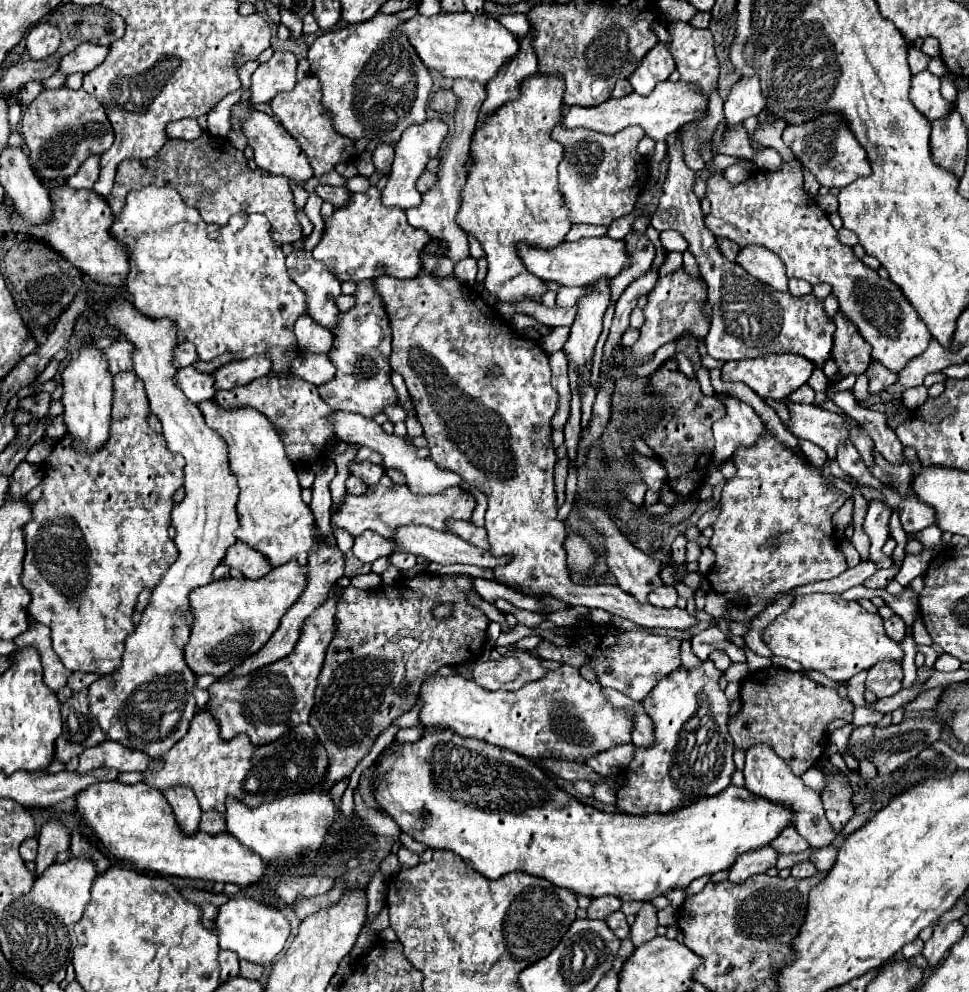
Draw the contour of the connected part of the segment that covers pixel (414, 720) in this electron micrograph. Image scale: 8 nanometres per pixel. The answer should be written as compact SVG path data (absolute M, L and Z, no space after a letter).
M414 705L414 709L410 709L408 713L404 713L400 719L394 721L398 727L414 727L418 725L418 705Z

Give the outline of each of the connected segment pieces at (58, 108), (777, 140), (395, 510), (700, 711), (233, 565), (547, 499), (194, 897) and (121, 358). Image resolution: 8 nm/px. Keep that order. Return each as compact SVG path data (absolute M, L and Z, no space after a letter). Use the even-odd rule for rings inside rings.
M44 89L22 117L22 137L34 171L48 181L66 181L90 157L110 149L114 131L100 101L84 89Z
M768 115L768 119L764 123L758 125L758 129L752 135L752 141L762 145L762 147L772 147L776 149L784 161L794 159L792 151L786 147L786 143L782 141L782 131L786 129L788 123L784 123L782 119L776 119L774 115Z
M384 475L384 479L376 485L376 491L368 491L360 497L354 497L354 495L346 497L340 511L336 515L332 515L332 527L346 529L352 535L360 535L370 529L370 531L380 533L386 539L392 539L392 531L396 531L396 527L404 527L404 525L426 525L426 527L432 527L438 531L448 531L446 519L470 521L474 507L476 507L476 497L460 495L460 491L456 491L456 487L450 487L440 494L414 494L412 491L408 491L408 485L392 483L392 479L388 475Z
M706 659L696 669L678 667L668 677L660 679L660 683L642 701L644 711L648 711L650 719L654 721L656 743L650 749L636 749L636 757L632 759L632 763L624 773L626 781L624 787L618 789L618 803L616 803L624 813L650 815L650 813L676 811L680 807L686 807L688 803L694 803L704 795L718 795L720 791L724 791L724 787L730 785L732 773L736 771L732 759L734 743L726 729L728 707L726 707L726 695L718 687L720 675L722 671L716 669L710 659Z
M240 541L228 549L222 563L228 565L230 569L242 571L250 579L260 579L262 575L272 571L272 565L268 563L268 559L264 559L258 551L252 551L252 547Z
M420 273L414 279L394 279L390 275L380 275L372 283L374 283L376 293L380 295L384 307L386 307L386 313L388 313L388 319L390 319L390 327L392 327L392 357L390 357L390 367L392 367L392 371L400 373L404 377L404 381L406 381L406 387L410 391L410 397L414 401L414 407L416 407L416 417L418 417L418 421L424 427L424 437L428 441L430 459L436 459L436 463L440 463L440 467L448 467L450 471L460 471L460 475L464 475L464 481L468 481L472 487L476 487L484 495L488 495L488 507L485 513L484 527L488 531L488 541L492 545L490 551L494 555L512 555L512 561L508 565L494 569L496 579L500 583L508 585L508 587L514 587L514 589L522 591L524 595L530 595L530 597L536 597L536 599L556 597L556 599L560 599L564 603L570 603L570 605L600 607L600 609L608 611L610 615L628 619L628 621L632 621L632 623L636 623L640 627L646 627L646 629L664 627L664 629L680 629L680 631L684 631L684 629L694 627L698 623L698 619L694 619L692 615L688 615L686 609L678 609L678 607L674 607L674 609L658 609L658 607L652 607L650 603L636 603L636 599L632 599L632 595L628 595L626 591L620 591L618 585L594 585L594 587L586 587L586 585L574 585L570 581L568 567L566 567L566 553L564 553L566 531L564 531L564 523L556 519L558 505L556 505L556 491L554 491L554 477L552 477L552 469L554 469L554 463L556 463L558 457L556 457L556 447L554 447L552 437L550 437L550 431L552 431L550 421L552 421L552 417L558 411L558 393L550 385L548 355L546 355L546 351L540 349L538 341L518 337L518 335L514 335L514 331L510 333L510 325L498 313L494 313L486 305L486 301L478 295L478 291L472 289L472 287L468 287L468 285L462 285L456 277L436 279L434 275ZM488 367L500 367L500 377L488 379Z
M182 889L182 895L196 903L202 909L202 923L212 929L212 919L216 919L216 907L220 907L220 903L228 903L228 895L224 893L210 893L210 891L198 891L198 889Z
M126 339L116 341L108 349L104 349L102 353L108 359L108 371L112 375L120 371L132 371L132 351L134 351L134 345Z

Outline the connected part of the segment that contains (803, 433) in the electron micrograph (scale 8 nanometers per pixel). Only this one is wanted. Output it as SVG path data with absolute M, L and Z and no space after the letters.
M790 399L784 403L790 411L790 421L788 421L790 433L796 435L798 439L806 439L822 447L830 459L834 459L836 449L850 439L848 423L842 415L830 413L816 405L792 403Z

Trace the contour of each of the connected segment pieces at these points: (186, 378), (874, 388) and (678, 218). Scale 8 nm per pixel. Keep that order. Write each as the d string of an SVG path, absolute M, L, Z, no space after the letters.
M184 367L176 373L176 383L184 391L184 395L192 403L200 403L206 399L212 399L216 395L214 383L212 383L212 373L200 373L194 367Z
M872 363L866 371L868 379L870 379L870 393L878 395L878 391L888 389L892 383L896 383L896 375L892 371L888 371L886 367L882 367L880 363Z
M680 135L676 145L668 149L670 167L664 181L664 195L660 199L660 207L652 215L652 227L662 231L674 229L684 235L688 241L688 249L696 257L700 265L700 275L708 283L708 303L712 305L712 327L706 335L708 355L722 361L736 359L756 359L772 353L794 353L802 355L818 367L824 367L828 359L832 359L832 343L836 325L824 313L824 305L812 293L802 299L794 299L788 291L776 291L748 275L738 263L724 259L718 249L714 235L704 225L704 215L700 211L700 199L694 195L696 179L706 181L710 177L708 169L700 173L686 167L682 161L682 145Z

